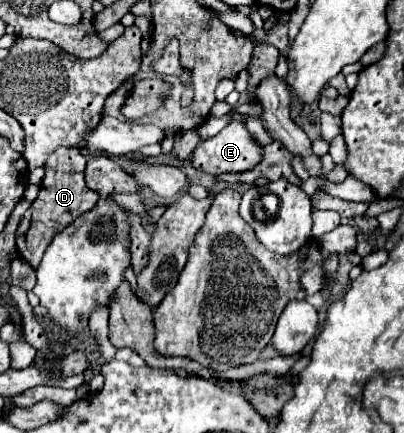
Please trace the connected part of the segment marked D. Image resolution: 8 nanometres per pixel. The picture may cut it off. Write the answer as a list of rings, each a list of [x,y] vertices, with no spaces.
[[[62,147],[54,151],[44,163],[46,175],[40,183],[38,199],[24,213],[16,229],[16,249],[22,255],[22,259],[28,261],[34,269],[38,267],[44,255],[44,249],[52,243],[54,235],[58,231],[64,231],[68,225],[72,225],[80,215],[90,211],[94,203],[98,201],[98,195],[94,195],[94,191],[86,187],[84,167],[86,167],[86,157],[76,147]]]

